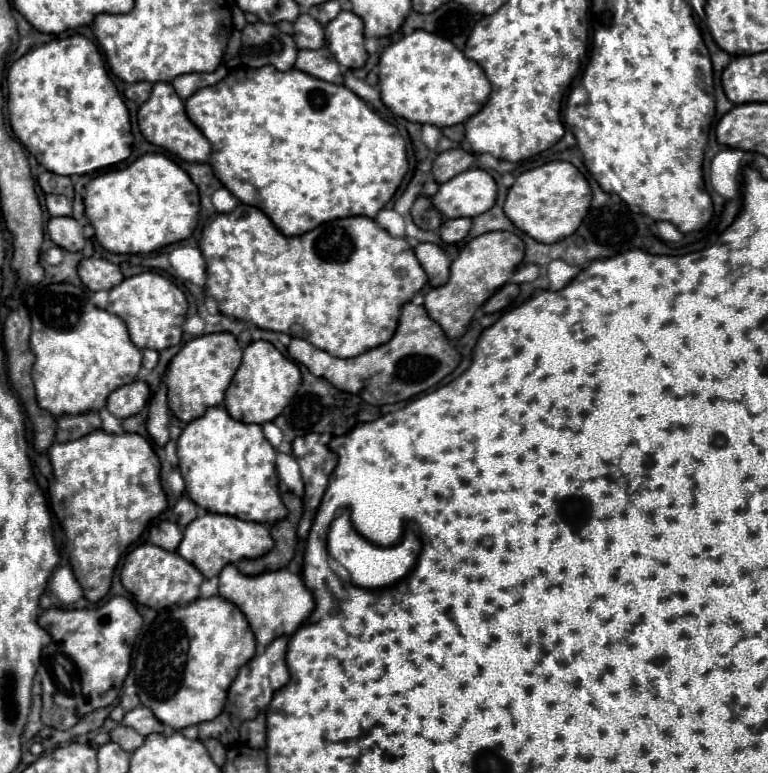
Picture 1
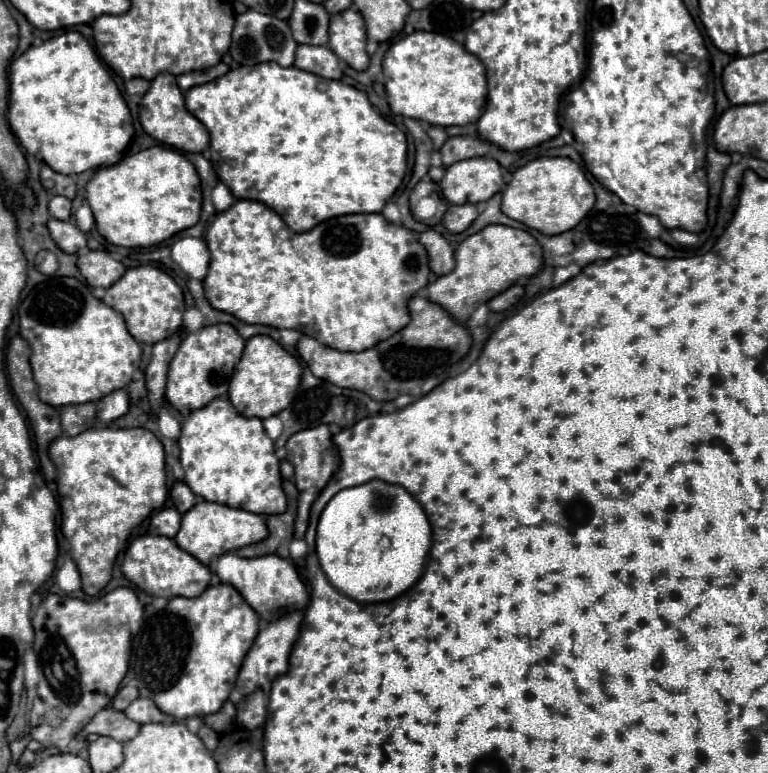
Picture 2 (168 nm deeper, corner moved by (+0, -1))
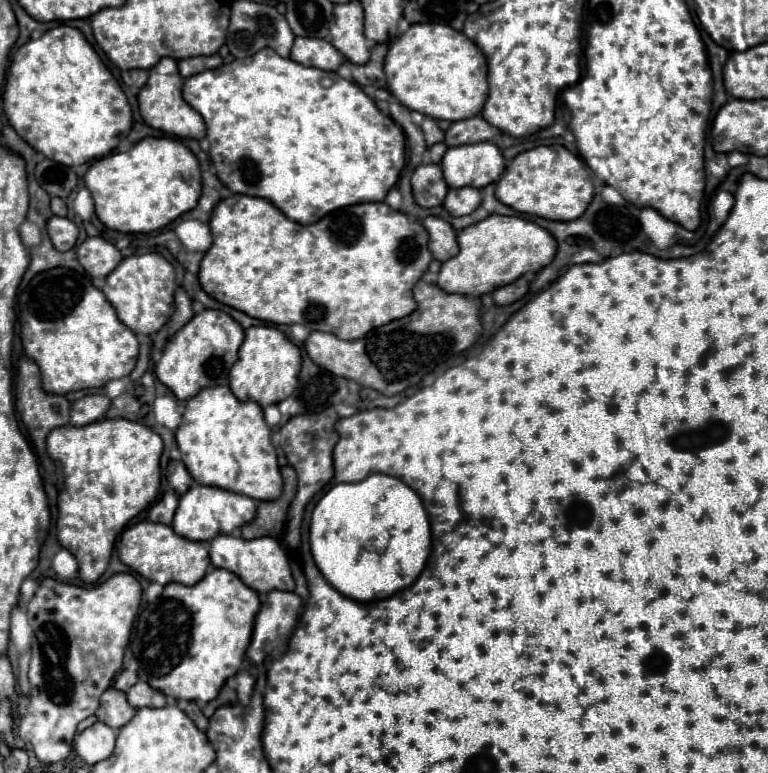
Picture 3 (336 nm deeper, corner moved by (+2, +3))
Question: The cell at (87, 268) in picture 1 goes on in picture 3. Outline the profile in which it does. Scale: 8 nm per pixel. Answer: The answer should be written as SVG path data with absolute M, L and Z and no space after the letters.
M87 237L77 247L77 259L89 277L107 277L119 263L121 253L103 237Z

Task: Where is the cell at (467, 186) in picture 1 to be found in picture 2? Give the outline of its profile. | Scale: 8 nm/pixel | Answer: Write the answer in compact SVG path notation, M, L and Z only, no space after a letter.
M471 157L447 167L441 179L443 195L449 203L481 203L503 187L501 165L489 157Z

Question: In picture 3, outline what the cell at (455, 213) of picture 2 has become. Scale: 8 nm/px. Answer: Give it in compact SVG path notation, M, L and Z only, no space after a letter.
M461 187L461 189L449 189L443 207L453 217L463 217L473 213L481 203L481 191L475 187Z

